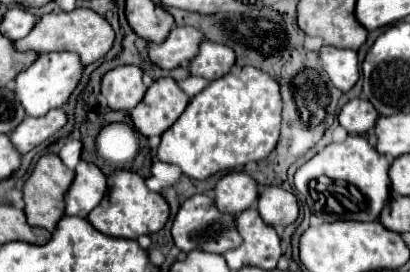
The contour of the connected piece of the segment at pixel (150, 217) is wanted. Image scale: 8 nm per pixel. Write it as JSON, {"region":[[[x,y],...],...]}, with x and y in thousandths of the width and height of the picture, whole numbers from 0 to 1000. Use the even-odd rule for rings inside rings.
{"region":[[[293,621],[268,643],[263,702],[254,732],[244,739],[244,754],[220,776],[215,813],[254,864],[332,879],[341,864],[366,864],[366,857],[390,849],[410,813],[410,783],[415,783],[415,761],[390,710],[361,702],[341,643]]]}

